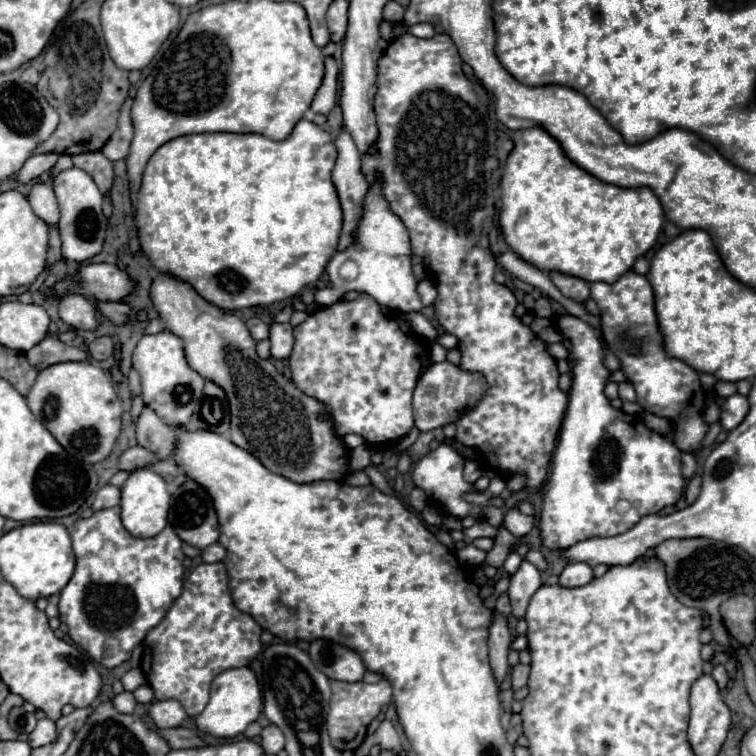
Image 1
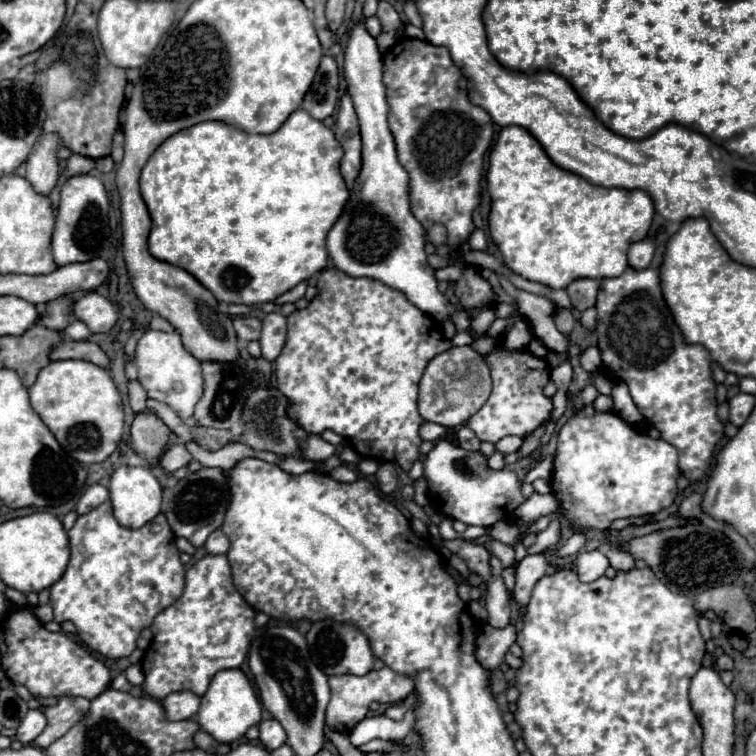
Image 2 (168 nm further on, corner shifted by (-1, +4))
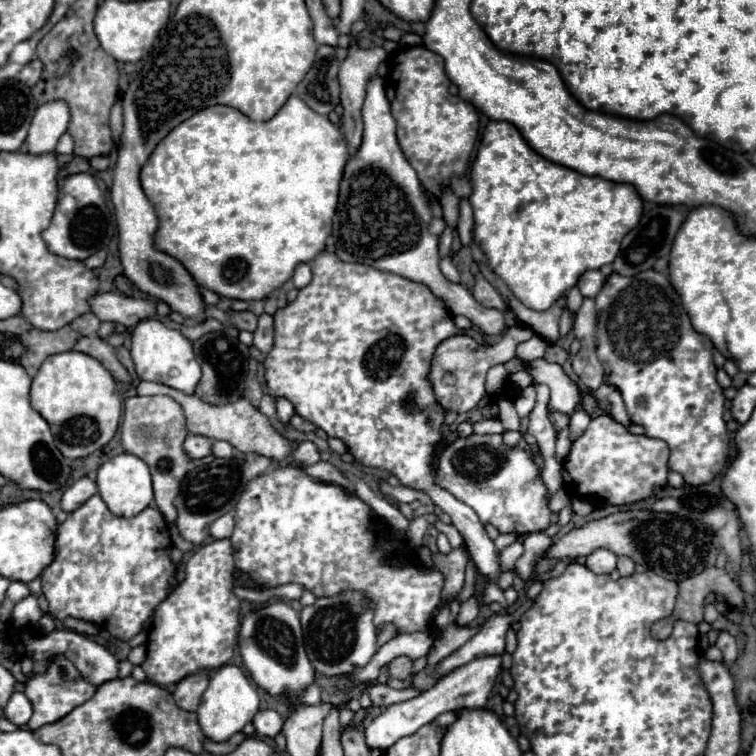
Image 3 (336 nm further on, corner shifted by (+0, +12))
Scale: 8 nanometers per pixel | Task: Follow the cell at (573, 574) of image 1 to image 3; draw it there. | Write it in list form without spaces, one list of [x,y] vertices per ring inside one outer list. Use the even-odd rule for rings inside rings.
[[[598,550],[592,552],[590,556],[586,556],[586,568],[596,572],[596,574],[610,574],[616,568],[616,556],[614,552],[606,552],[606,550]]]

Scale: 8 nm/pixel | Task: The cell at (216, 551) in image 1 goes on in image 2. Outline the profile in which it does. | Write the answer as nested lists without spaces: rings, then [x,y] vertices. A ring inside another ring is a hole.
[[[215,530],[211,532],[211,536],[207,538],[207,544],[205,544],[207,552],[209,554],[225,554],[229,550],[229,538],[223,534],[223,530]]]

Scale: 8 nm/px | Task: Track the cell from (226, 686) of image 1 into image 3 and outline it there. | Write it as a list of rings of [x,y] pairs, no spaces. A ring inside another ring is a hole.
[[[232,664],[222,666],[210,678],[210,684],[208,684],[206,692],[202,694],[202,702],[200,702],[198,710],[196,710],[202,732],[206,734],[206,738],[210,738],[214,742],[224,742],[232,734],[240,732],[254,718],[256,712],[258,712],[258,692],[248,682],[244,672],[238,666],[232,666]]]

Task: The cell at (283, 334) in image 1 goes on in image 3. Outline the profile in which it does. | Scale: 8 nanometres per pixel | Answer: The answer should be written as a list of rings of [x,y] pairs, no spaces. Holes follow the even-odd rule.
[[[262,314],[258,318],[258,328],[254,332],[254,346],[262,352],[268,354],[274,344],[274,316]]]

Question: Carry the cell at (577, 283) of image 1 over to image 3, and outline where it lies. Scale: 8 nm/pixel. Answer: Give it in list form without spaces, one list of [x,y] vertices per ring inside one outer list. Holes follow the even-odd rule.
[[[588,270],[588,272],[584,272],[584,274],[580,276],[580,280],[578,280],[576,286],[578,286],[578,290],[580,290],[582,296],[594,298],[594,296],[600,292],[602,284],[604,284],[602,272],[600,272],[600,270]]]

